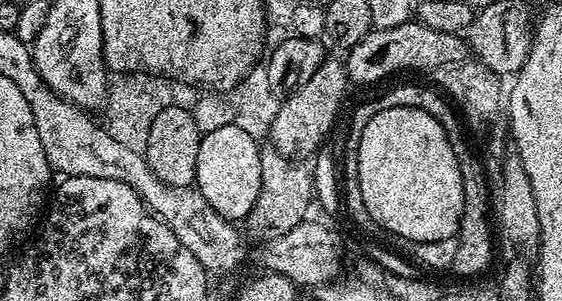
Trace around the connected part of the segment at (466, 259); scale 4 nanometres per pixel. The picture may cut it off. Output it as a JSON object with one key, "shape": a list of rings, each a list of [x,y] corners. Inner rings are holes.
{"shape":[[[408,82],[408,104],[411,104],[411,106],[412,100],[416,100],[416,104],[428,104],[426,114],[430,114],[440,123],[442,130],[446,130],[446,134],[450,138],[450,146],[454,146],[454,154],[458,158],[458,166],[464,179],[464,216],[460,219],[458,254],[454,258],[452,268],[460,276],[476,276],[479,272],[486,271],[492,264],[494,224],[490,219],[488,176],[484,173],[484,168],[480,165],[479,158],[472,153],[471,146],[464,141],[465,133],[462,131],[461,121],[458,119],[453,105],[439,91],[429,88],[427,92],[416,92],[416,82]],[[460,128],[462,133],[460,133]]]}

